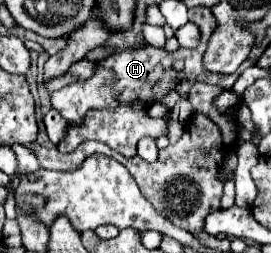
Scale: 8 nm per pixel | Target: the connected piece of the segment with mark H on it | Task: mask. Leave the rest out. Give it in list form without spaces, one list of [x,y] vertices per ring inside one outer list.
[[[139,43],[135,47],[119,49],[113,55],[97,61],[95,71],[89,79],[79,79],[77,83],[71,83],[71,85],[55,91],[51,95],[51,105],[69,123],[79,123],[89,109],[115,111],[121,105],[123,107],[141,105],[147,109],[147,107],[159,103],[183,79],[211,83],[211,85],[219,85],[223,89],[231,89],[237,79],[237,73],[235,75],[217,75],[217,73],[203,69],[203,65],[199,65],[199,47],[195,47],[195,49],[179,47],[175,53],[169,53],[165,49],[159,49],[159,47],[153,47],[147,43]]]

